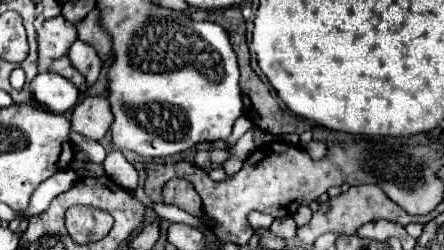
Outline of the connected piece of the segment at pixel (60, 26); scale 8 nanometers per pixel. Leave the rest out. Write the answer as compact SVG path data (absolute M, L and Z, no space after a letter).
M62 16L46 20L38 30L38 70L44 72L52 60L66 56L76 38L76 26Z

